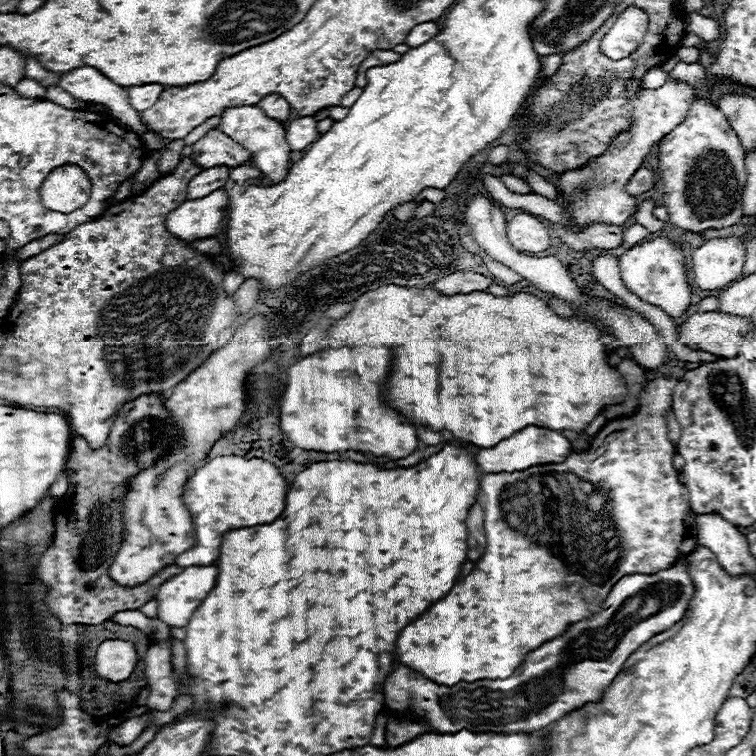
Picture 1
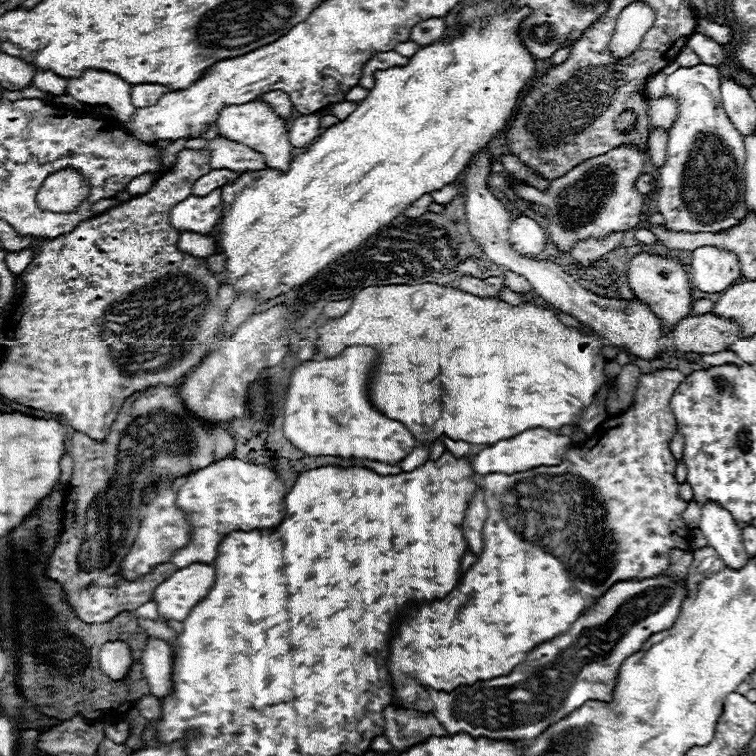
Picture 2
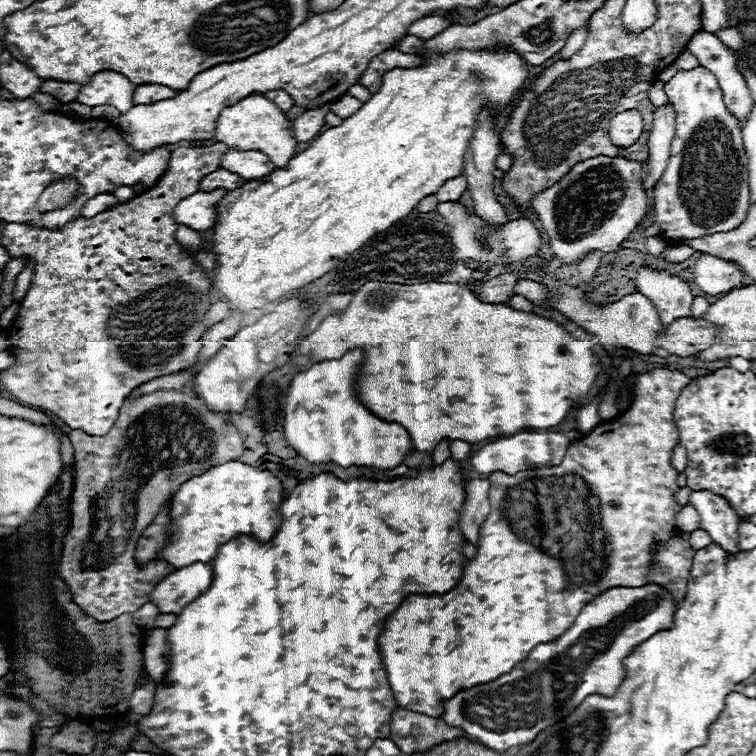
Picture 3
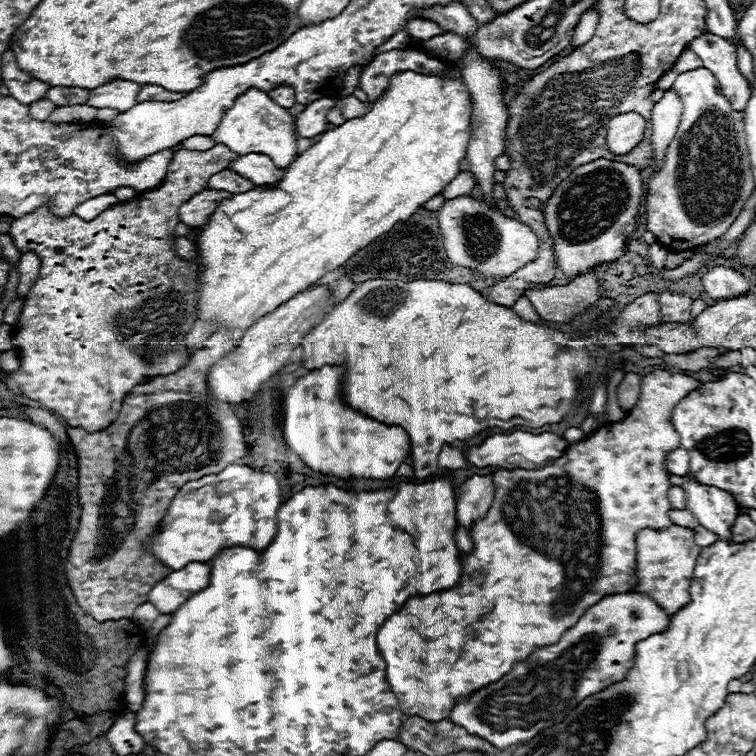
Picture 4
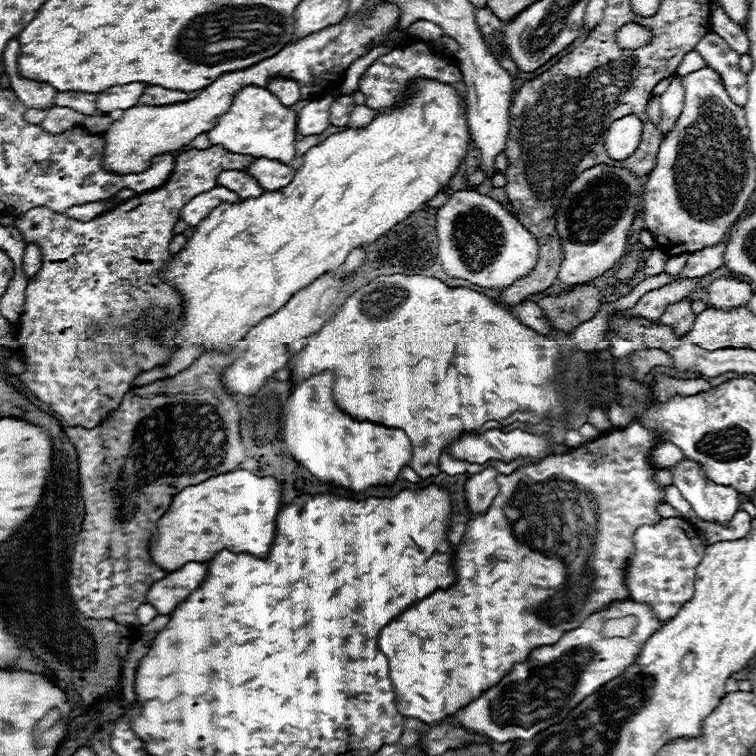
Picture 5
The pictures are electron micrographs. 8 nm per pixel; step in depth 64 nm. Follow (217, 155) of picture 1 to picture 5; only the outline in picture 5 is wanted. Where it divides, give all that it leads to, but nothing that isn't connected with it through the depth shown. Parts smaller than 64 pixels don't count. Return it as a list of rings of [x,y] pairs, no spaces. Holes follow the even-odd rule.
[[[256,158],[248,170],[250,174],[254,174],[254,178],[258,178],[258,182],[262,182],[262,188],[268,192],[286,188],[296,176],[296,166],[288,166],[266,158]]]

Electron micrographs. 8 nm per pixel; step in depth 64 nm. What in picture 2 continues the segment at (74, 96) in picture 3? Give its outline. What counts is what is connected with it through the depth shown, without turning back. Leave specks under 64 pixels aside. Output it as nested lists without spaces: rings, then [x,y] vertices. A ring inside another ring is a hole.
[[[36,70],[34,86],[36,86],[38,90],[50,92],[50,94],[54,94],[54,96],[68,94],[68,80],[66,80],[66,78],[58,78],[56,74],[42,74],[40,70]]]

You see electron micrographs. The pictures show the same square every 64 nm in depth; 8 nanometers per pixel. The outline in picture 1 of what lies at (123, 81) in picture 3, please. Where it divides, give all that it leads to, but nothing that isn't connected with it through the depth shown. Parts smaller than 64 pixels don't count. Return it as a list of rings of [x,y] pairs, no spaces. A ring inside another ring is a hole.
[[[84,66],[82,70],[74,70],[70,74],[60,74],[62,88],[70,92],[74,98],[84,102],[96,102],[108,106],[110,114],[118,120],[120,126],[130,128],[134,132],[142,132],[142,124],[138,122],[138,112],[128,102],[128,88],[114,84],[102,72]]]

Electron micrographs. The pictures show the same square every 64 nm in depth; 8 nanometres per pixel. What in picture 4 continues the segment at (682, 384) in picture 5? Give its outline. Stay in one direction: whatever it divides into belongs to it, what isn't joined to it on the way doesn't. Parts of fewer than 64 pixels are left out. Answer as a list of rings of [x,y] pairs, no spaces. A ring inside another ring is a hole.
[[[656,370],[652,374],[648,374],[642,384],[640,384],[640,398],[638,404],[630,410],[630,416],[626,416],[622,422],[614,422],[608,426],[602,426],[600,430],[596,430],[592,436],[588,436],[582,442],[572,444],[564,456],[560,456],[556,462],[548,462],[538,470],[524,470],[524,468],[516,468],[512,472],[508,470],[498,470],[494,472],[494,486],[496,486],[496,494],[494,494],[494,502],[492,508],[488,510],[488,514],[484,518],[480,518],[472,530],[470,530],[470,538],[474,542],[474,548],[470,554],[464,556],[462,560],[462,576],[458,580],[458,584],[450,590],[444,592],[432,592],[428,596],[420,596],[418,600],[408,600],[398,614],[390,616],[384,626],[378,630],[378,650],[386,662],[386,676],[390,682],[392,692],[396,694],[396,698],[400,700],[398,706],[406,716],[420,716],[428,722],[438,722],[450,716],[458,696],[472,696],[476,690],[498,682],[502,676],[506,676],[512,670],[514,662],[522,662],[530,656],[532,648],[540,648],[540,646],[550,646],[556,644],[560,640],[560,636],[572,628],[582,616],[584,612],[594,606],[596,602],[602,600],[602,596],[610,596],[610,594],[618,594],[618,592],[628,592],[634,584],[634,562],[636,562],[636,532],[642,528],[652,528],[652,530],[660,530],[662,526],[670,524],[670,518],[666,516],[666,512],[672,508],[668,502],[668,488],[672,486],[668,482],[668,470],[664,468],[664,454],[668,450],[674,450],[680,446],[680,438],[674,432],[674,428],[670,426],[670,410],[692,390],[696,390],[698,386],[702,386],[702,382],[684,376],[684,374],[670,374],[666,370]]]

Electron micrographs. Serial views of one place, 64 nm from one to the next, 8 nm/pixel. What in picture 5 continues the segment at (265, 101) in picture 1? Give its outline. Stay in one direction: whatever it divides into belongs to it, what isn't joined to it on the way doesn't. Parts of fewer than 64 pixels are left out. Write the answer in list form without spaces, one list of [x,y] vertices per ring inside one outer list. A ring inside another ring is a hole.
[[[282,76],[270,78],[270,80],[268,80],[268,90],[270,90],[274,96],[278,96],[278,100],[280,100],[284,106],[292,106],[294,102],[300,100],[300,88],[298,88],[298,84],[296,84],[294,80],[290,80],[290,78],[282,78]]]

